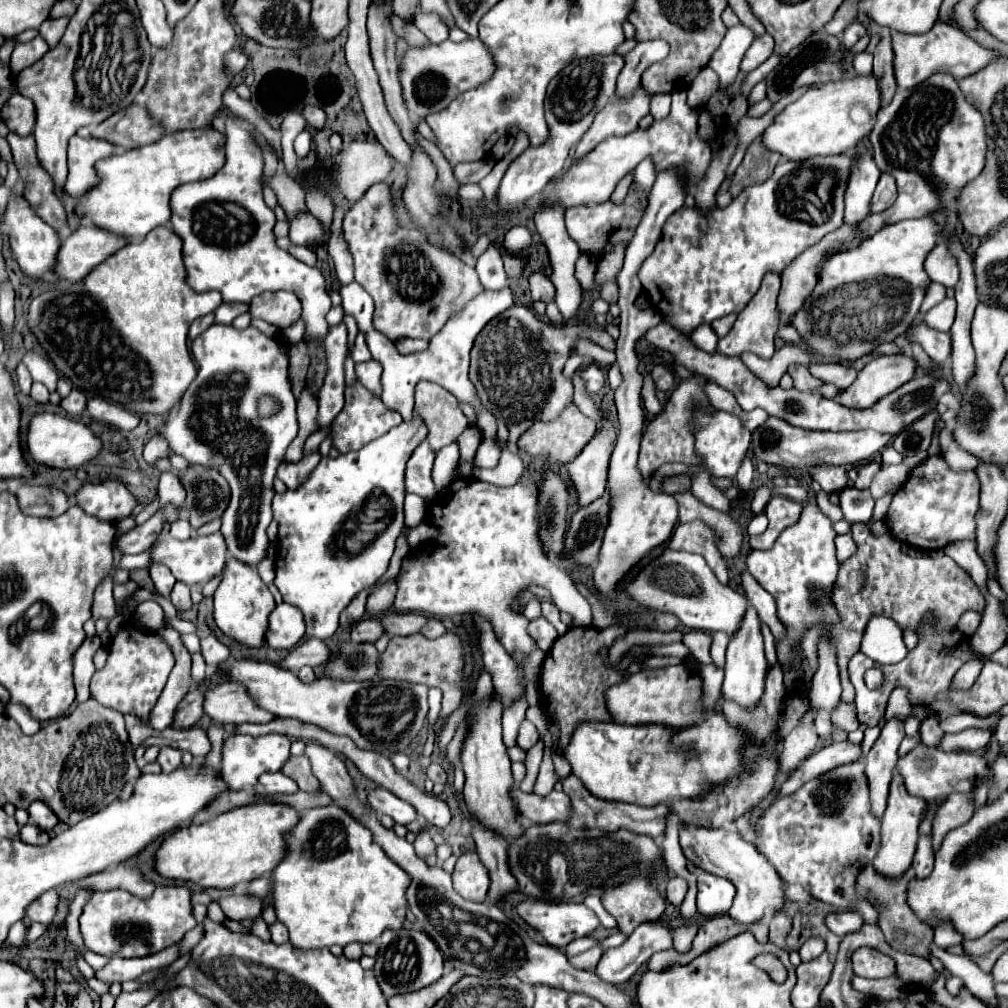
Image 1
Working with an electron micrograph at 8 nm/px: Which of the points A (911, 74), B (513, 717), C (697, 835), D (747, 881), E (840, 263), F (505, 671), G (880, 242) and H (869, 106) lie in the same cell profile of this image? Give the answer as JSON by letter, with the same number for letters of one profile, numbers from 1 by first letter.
{"A":1,"B":2,"C":3,"D":3,"E":4,"F":5,"G":4,"H":6}

